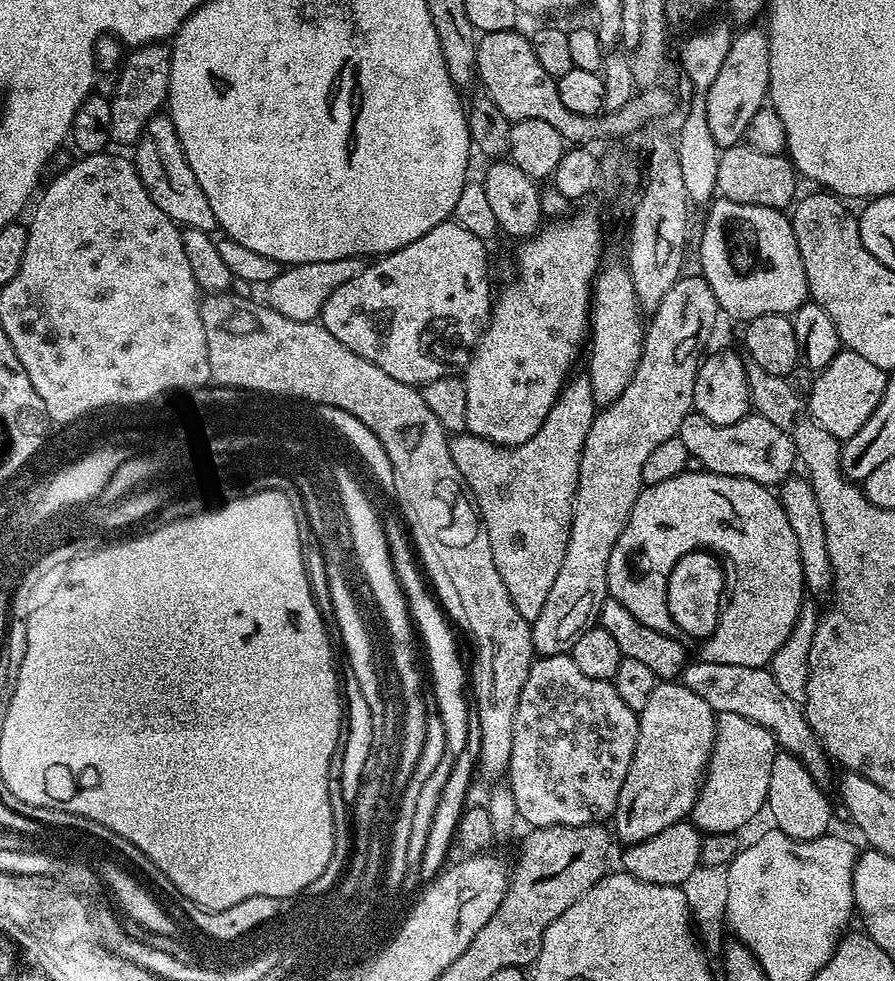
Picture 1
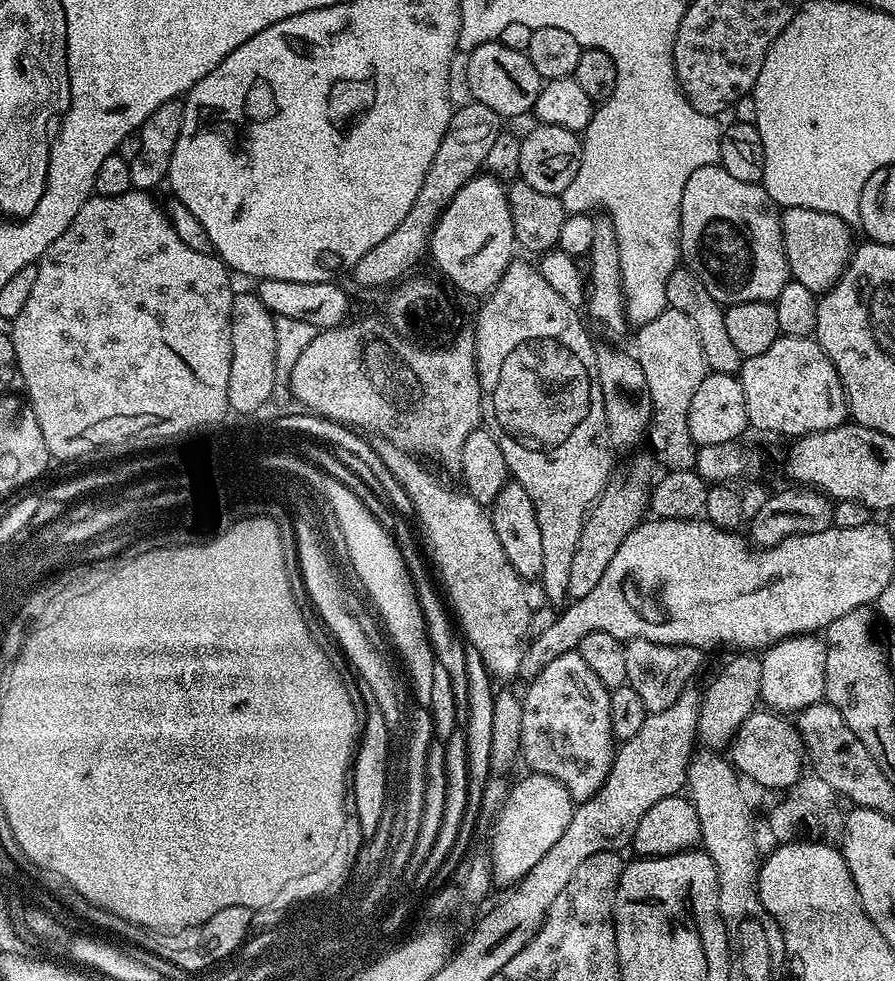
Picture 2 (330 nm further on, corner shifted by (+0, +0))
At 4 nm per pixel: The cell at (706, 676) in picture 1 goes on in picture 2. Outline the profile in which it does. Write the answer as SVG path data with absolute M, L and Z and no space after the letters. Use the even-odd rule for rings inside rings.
M646 638L627 641L624 653L626 654L627 684L642 697L642 702L649 713L661 712L674 706L674 702L678 702L678 698L689 691L691 684L688 683L699 674L705 656L701 649L694 646L655 644Z

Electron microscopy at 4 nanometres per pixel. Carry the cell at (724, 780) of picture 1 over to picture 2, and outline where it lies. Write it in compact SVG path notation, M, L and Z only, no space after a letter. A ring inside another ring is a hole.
M819 635L792 636L763 649L761 662L760 700L777 714L798 714L824 700L826 674L825 641Z

